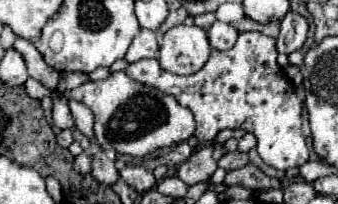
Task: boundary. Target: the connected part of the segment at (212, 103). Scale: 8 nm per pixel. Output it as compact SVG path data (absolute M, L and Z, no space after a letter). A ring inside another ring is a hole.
M241 33L237 43L227 49L227 51L217 51L213 49L209 55L209 61L201 67L201 69L187 77L179 77L173 75L165 69L161 69L157 59L141 59L137 63L131 63L127 67L127 75L143 85L155 87L171 97L177 99L179 105L191 109L197 129L195 129L195 137L201 143L209 143L215 139L215 135L221 129L245 129L249 133L253 133L257 137L257 153L261 155L261 159L275 167L275 169L289 169L289 167L301 167L303 163L307 163L309 159L309 149L305 143L305 137L301 133L301 99L295 93L293 83L287 79L285 71L277 65L277 49L275 49L275 39L263 33Z

